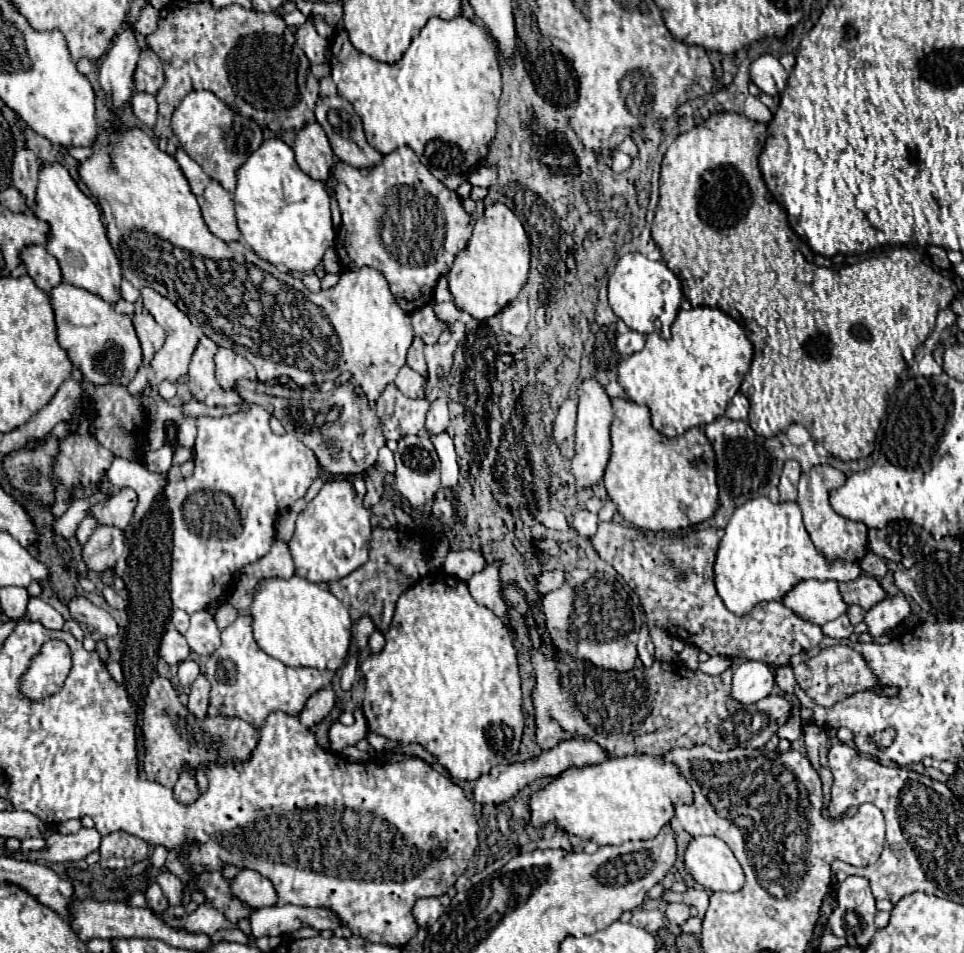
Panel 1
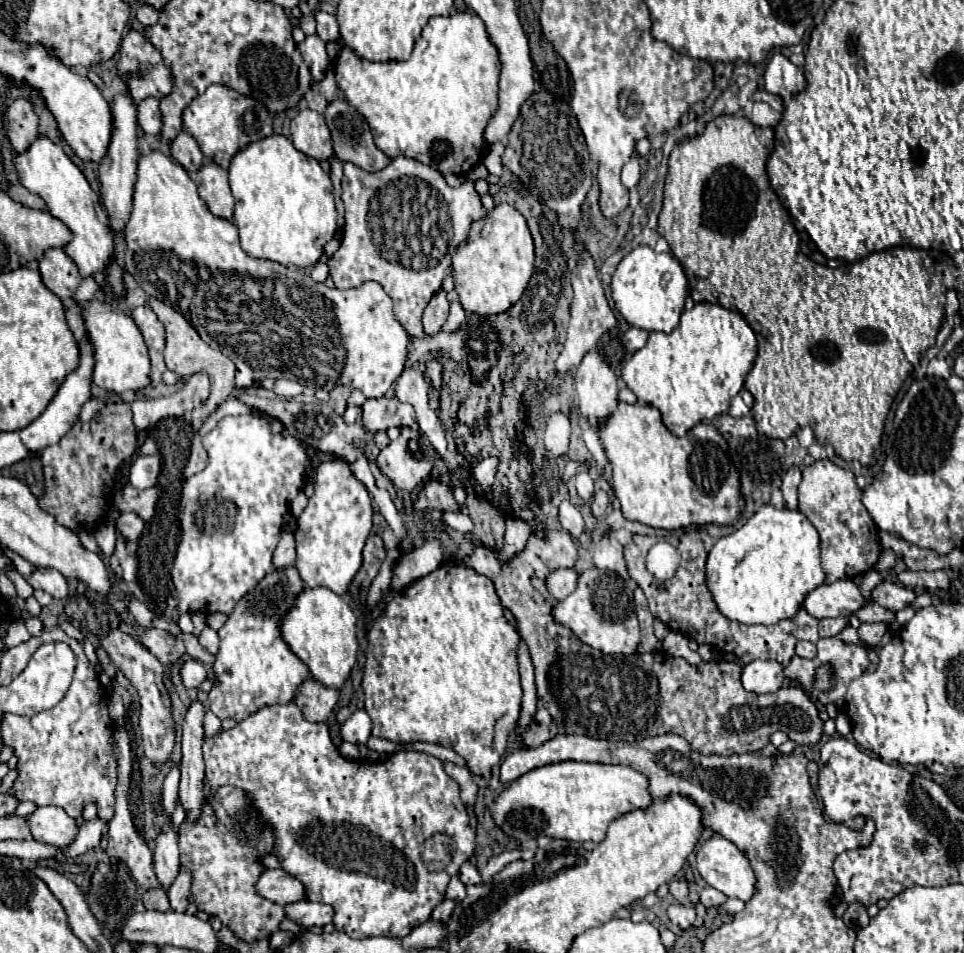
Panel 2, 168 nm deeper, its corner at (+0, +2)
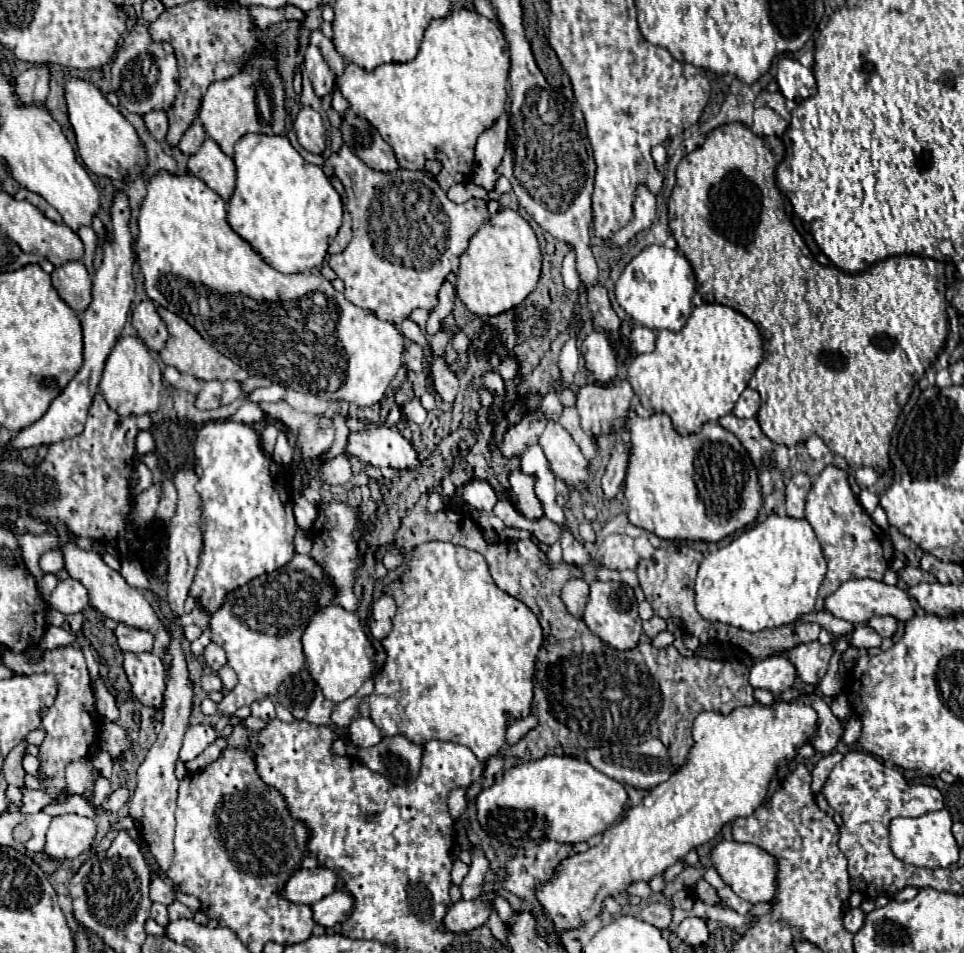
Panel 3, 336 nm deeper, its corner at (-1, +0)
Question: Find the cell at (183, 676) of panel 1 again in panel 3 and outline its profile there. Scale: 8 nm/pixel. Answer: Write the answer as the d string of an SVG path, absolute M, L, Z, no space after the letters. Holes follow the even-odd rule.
M212 673L212 675L202 675L200 687L202 687L206 693L210 693L210 691L220 691L220 689L222 689L222 681L220 681L220 677L218 677L216 673Z

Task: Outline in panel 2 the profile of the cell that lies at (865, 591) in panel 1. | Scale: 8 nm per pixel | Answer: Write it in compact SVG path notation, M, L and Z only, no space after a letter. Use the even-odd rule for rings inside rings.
M883 581L879 587L873 589L871 599L883 607L887 607L889 611L897 613L909 605L913 605L917 593L913 589L907 589L903 585L895 585L889 581Z

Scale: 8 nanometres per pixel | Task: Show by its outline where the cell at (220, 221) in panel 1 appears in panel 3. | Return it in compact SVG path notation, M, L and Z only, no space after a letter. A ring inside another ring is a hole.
M206 139L200 151L190 157L188 171L200 177L224 201L230 201L236 185L234 161L228 155L224 155L212 139Z

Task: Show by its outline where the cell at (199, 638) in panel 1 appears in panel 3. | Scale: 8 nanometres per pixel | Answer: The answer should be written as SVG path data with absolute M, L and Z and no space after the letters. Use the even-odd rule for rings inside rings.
M214 641L204 649L204 657L206 657L206 663L212 671L218 671L224 663L226 663L226 653L222 651L220 645L216 645Z

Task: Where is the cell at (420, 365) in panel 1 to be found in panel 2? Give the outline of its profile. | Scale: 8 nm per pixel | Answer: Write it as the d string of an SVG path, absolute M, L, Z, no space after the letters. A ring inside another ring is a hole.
M431 359L431 365L427 365L427 369L425 369L425 377L429 379L431 387L441 387L441 383L443 383L443 367L437 367L437 361Z

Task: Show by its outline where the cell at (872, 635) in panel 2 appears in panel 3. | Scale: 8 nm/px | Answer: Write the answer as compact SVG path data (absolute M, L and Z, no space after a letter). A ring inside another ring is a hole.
M860 625L852 633L852 645L854 647L874 649L874 647L880 647L880 643L882 643L882 637L872 627L868 627L868 625Z

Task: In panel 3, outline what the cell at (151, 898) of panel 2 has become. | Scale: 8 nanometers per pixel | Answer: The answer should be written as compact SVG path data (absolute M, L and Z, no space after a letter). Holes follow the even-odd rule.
M154 903L150 915L152 915L152 919L154 919L158 925L166 925L166 923L168 923L168 911L166 911L166 907L164 907L162 903Z

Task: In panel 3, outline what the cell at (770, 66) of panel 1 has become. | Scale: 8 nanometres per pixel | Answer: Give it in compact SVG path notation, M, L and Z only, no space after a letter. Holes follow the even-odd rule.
M782 57L776 65L776 83L780 93L792 101L800 101L816 93L816 81L812 71L788 57Z

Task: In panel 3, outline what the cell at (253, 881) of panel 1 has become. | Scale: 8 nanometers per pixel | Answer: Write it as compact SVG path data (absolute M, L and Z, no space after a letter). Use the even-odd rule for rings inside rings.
M316 867L316 869L300 869L296 871L278 895L290 903L298 905L312 905L322 897L336 891L336 875L330 869Z

